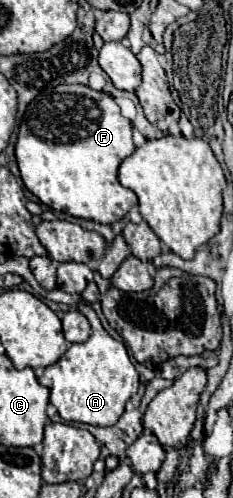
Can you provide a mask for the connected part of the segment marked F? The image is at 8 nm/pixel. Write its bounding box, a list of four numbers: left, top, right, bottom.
[16,84,138,224]

